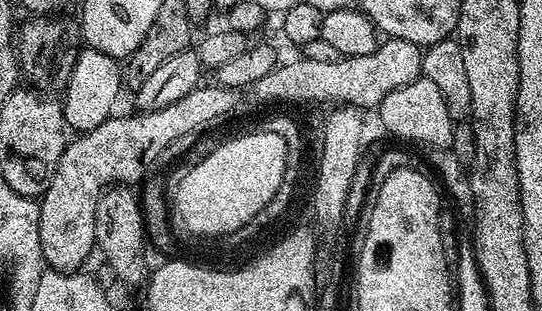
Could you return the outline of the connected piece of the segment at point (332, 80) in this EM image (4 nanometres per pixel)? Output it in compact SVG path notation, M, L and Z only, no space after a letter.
M383 39L372 54L344 56L336 62L312 62L305 58L279 63L253 86L253 95L262 100L287 100L290 104L330 104L353 106L359 110L377 109L382 99L400 86L422 76L423 49L412 42Z

